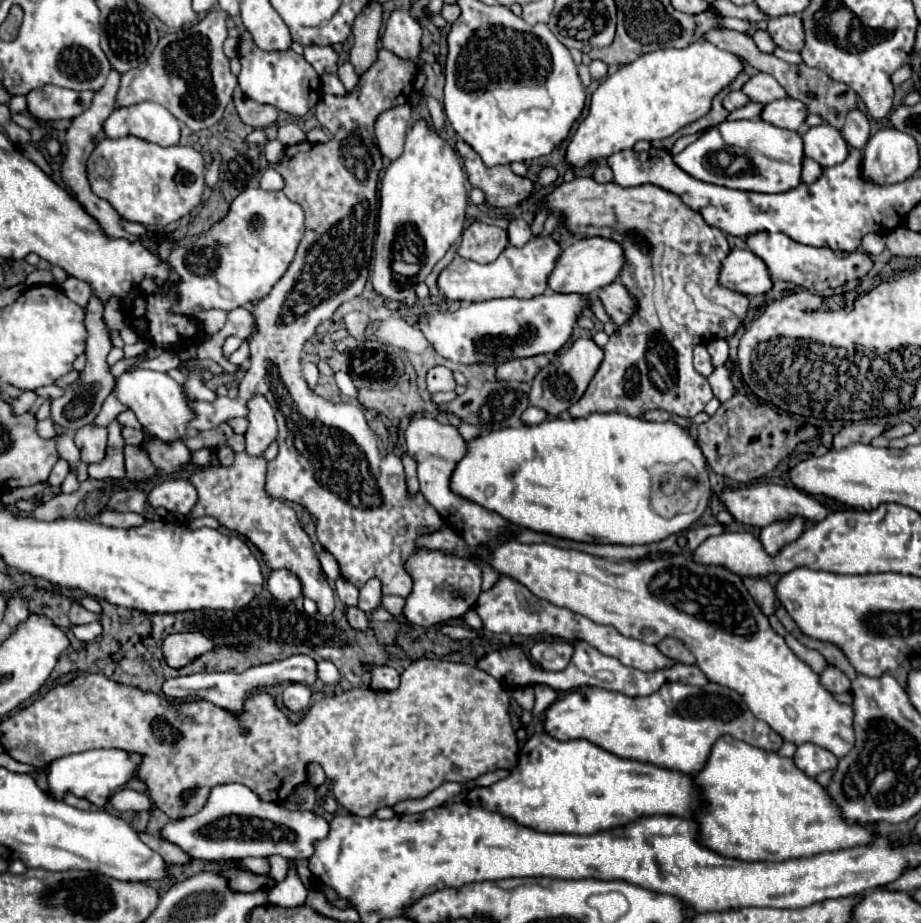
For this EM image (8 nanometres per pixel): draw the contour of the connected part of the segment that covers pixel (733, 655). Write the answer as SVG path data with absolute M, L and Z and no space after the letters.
M505 540L505 542L501 542L497 548L487 548L487 546L479 544L479 546L475 546L473 556L475 556L477 560L483 560L485 564L489 564L489 566L491 566L495 572L499 572L501 576L511 576L513 580L521 582L521 584L527 586L537 598L543 598L543 600L547 600L547 602L551 602L551 604L555 604L555 606L569 608L569 610L573 610L573 612L577 612L577 614L581 614L581 616L591 618L591 620L597 622L597 624L615 626L623 636L637 638L637 640L641 640L641 642L645 642L645 644L657 644L657 642L663 640L665 636L677 636L677 638L679 638L679 640L695 654L697 666L701 668L701 672L705 672L705 676L709 676L711 682L721 684L721 686L727 686L727 688L733 688L733 690L745 700L745 704L749 706L749 710L751 710L759 720L767 722L767 724L769 724L769 726L771 726L785 742L791 742L791 744L795 744L795 746L805 744L805 742L813 742L813 744L817 744L817 746L821 746L821 748L833 752L837 758L843 758L843 756L849 752L849 748L853 748L853 710L851 710L851 706L835 702L833 696L831 696L825 688L821 688L819 676L817 676L815 672L811 672L811 668L809 668L805 662L801 662L801 660L789 650L789 646L785 644L785 640L783 640L779 634L773 632L773 628L771 628L769 622L767 622L767 616L759 610L759 606L755 604L755 600L749 596L749 592L745 590L741 578L739 578L737 574L729 572L727 568L721 568L721 566L703 566L703 564L693 562L691 556L683 556L683 554L673 554L673 556L667 558L667 560L647 560L647 558L645 558L645 560L635 560L635 562L633 562L633 560L631 560L631 562L609 562L609 560L605 560L605 558L595 558L595 556L589 556L589 554L585 554L585 552L577 552L577 550L569 550L569 548L559 548L559 546L545 544L545 542L541 542L541 544L521 544L521 542L517 542L517 540Z

